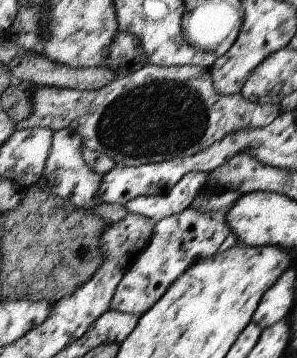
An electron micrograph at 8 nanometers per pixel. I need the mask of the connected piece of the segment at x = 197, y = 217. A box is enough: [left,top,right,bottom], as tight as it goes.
[110,207,232,317]

